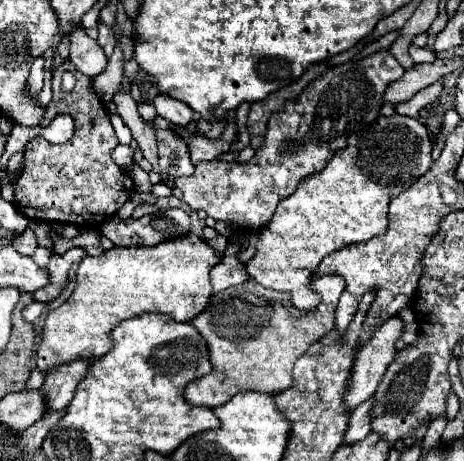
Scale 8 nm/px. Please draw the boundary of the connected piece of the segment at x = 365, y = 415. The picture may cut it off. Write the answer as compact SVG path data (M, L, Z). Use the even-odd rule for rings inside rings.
M371 396L371 400L365 400L365 404L359 404L353 414L351 414L351 422L349 422L349 430L345 434L343 444L351 444L351 442L359 442L363 440L369 432L371 432L371 408L375 404L375 398Z

